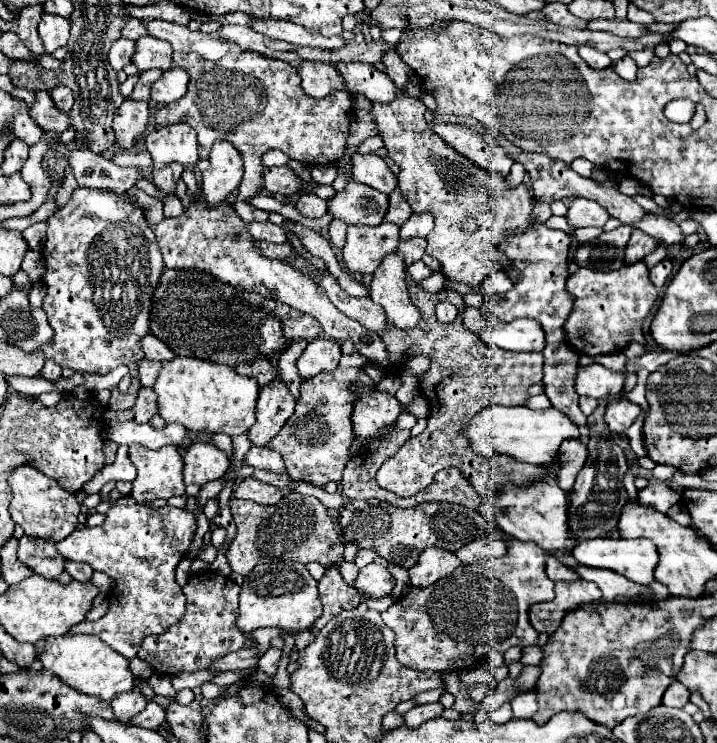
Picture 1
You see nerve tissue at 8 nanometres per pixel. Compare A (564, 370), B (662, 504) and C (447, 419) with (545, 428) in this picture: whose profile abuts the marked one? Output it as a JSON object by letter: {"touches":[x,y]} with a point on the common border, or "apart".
{"A":{"touches":[565,415]},"B":"apart","C":{"touches":[493,454]}}

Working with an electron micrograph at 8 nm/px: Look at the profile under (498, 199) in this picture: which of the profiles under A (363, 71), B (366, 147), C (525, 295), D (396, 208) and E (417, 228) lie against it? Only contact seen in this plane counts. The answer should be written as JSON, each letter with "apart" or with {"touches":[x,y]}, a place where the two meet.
{"A":{"touches":[389,102]},"B":{"touches":[381,139]},"C":{"touches":[506,252]},"D":{"touches":[405,199]},"E":{"touches":[432,218]}}

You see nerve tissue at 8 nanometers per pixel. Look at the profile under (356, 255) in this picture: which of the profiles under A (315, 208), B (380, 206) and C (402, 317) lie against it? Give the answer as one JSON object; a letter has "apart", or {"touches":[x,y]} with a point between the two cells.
{"A":"apart","B":{"touches":[365,226]},"C":{"touches":[381,261]}}

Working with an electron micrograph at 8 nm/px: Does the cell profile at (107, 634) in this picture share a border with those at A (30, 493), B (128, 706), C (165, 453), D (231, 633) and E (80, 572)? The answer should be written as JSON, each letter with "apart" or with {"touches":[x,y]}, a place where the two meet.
{"A":{"touches":[66,535]},"B":"apart","C":{"touches":[137,501]},"D":{"touches":[168,627]},"E":{"touches":[83,561]}}

